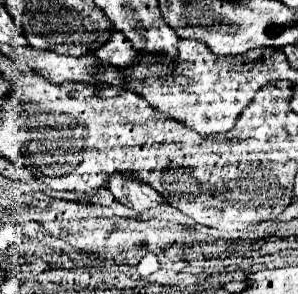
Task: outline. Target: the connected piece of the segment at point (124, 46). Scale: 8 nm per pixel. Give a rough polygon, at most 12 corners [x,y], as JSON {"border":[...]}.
{"border":[[121,31],[95,55],[117,69],[137,65],[137,53]]}

